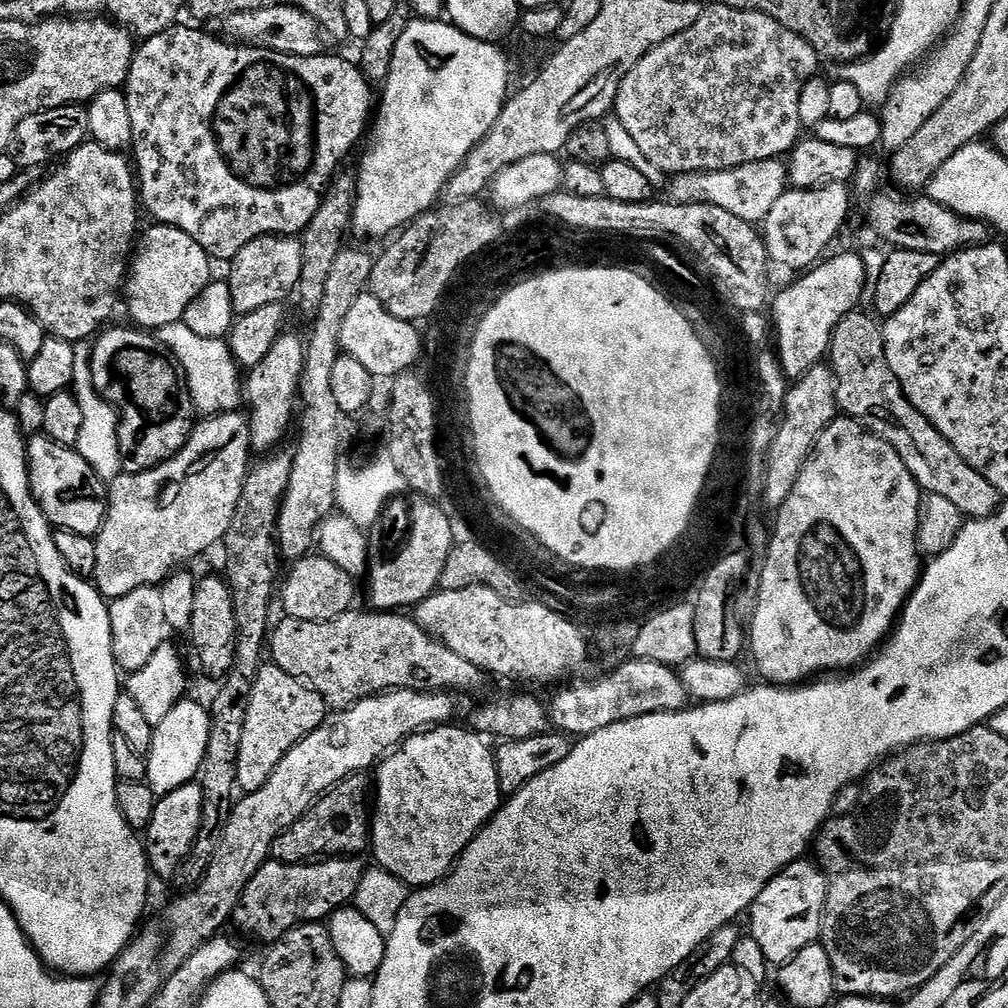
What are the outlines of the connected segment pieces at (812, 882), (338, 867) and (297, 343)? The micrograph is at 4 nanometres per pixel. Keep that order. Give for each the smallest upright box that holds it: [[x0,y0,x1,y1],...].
[[746,858,828,966],[231,858,366,942],[246,334,305,454]]

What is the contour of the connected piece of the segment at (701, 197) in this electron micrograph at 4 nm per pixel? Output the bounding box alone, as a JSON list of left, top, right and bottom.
[666,158,790,226]

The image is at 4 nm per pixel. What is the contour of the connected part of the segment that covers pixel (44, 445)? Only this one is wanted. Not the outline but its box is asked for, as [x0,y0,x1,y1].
[28,434,108,538]

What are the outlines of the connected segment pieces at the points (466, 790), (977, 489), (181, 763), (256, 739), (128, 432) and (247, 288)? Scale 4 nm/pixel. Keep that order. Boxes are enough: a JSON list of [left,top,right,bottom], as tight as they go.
[[370,726,502,889],[830,310,1002,520],[147,700,212,798],[237,663,329,794],[92,326,194,474],[226,236,302,317]]

